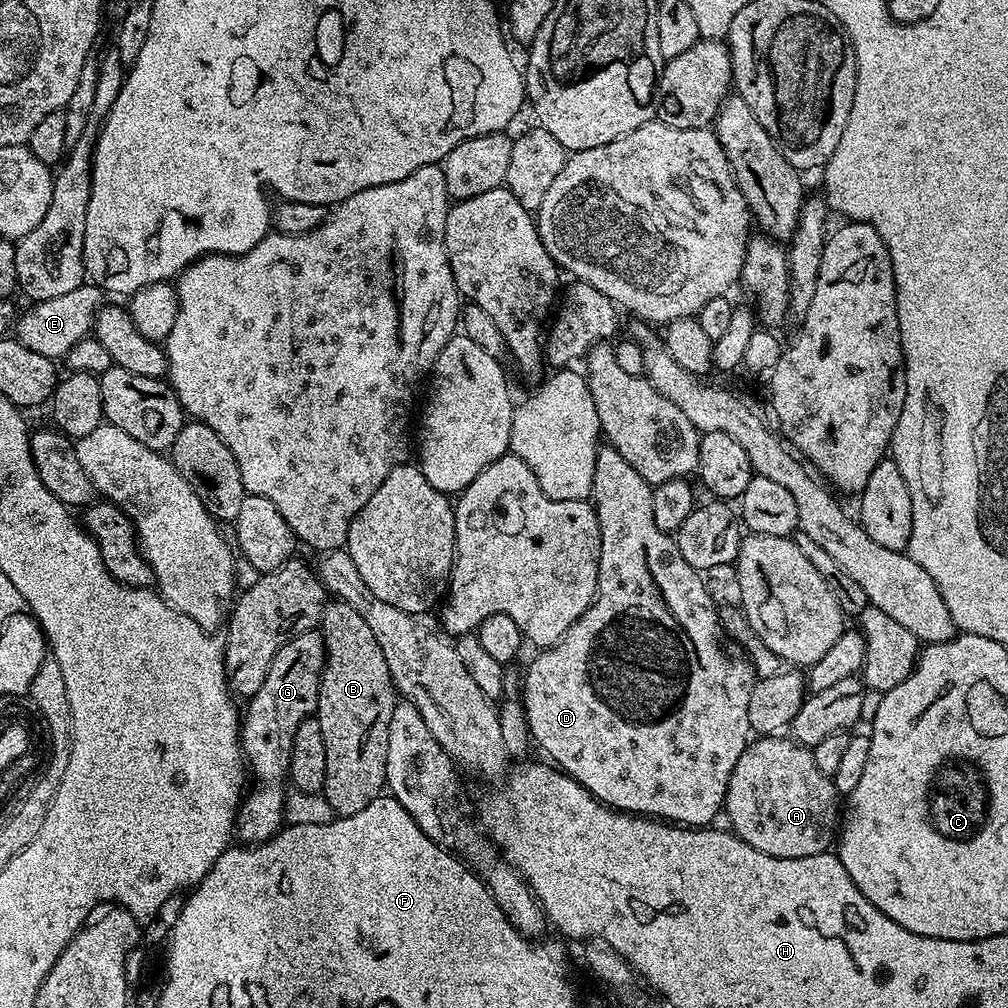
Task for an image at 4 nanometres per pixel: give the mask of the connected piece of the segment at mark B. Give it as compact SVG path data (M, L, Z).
M339 598L333 601L325 603L318 625L324 637L324 673L314 719L322 726L322 738L326 738L326 782L322 795L333 813L341 817L366 810L385 791L386 746L398 693L374 630L366 626L354 606Z

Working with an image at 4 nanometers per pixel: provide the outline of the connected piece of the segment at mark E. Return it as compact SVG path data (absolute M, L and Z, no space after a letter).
M91 282L81 284L78 290L70 290L70 294L62 294L58 298L37 300L19 313L14 325L15 339L22 342L34 354L42 354L52 361L59 361L84 336L93 331L96 313L105 303L106 296L101 289Z

